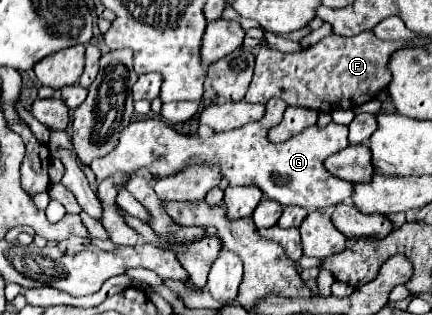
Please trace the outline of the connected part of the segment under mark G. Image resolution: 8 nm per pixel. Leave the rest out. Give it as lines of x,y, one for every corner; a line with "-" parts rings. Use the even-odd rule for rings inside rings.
272,98
265,106
265,120
241,126
237,130
213,134
209,138
179,134
161,118
131,122
121,132
115,150
109,156
93,160
91,170
99,182
105,180
107,176
119,178
125,172
135,174
141,168
147,168
155,178
165,178
169,174
175,174
177,170
183,170
193,162
217,162
231,186
257,184
267,198
283,206
295,204
313,212
347,200
349,194
353,192
353,184
337,176
329,176
329,172
323,166
323,160
327,156
335,154
337,150
343,150
349,144
347,126
333,126
333,122
325,128
309,126
281,144
271,144
267,140
267,132
269,128
281,122
287,104
281,98

